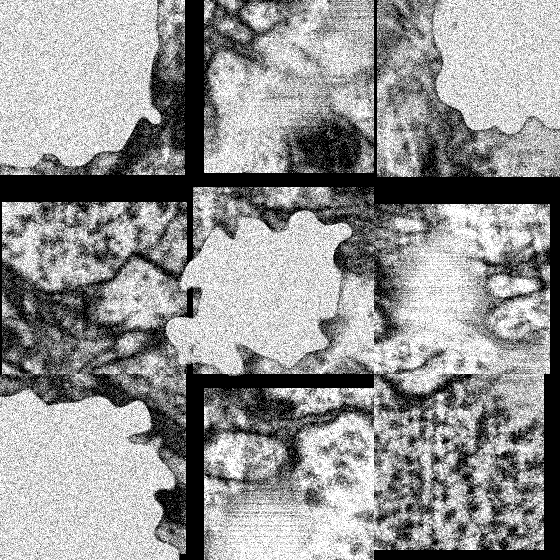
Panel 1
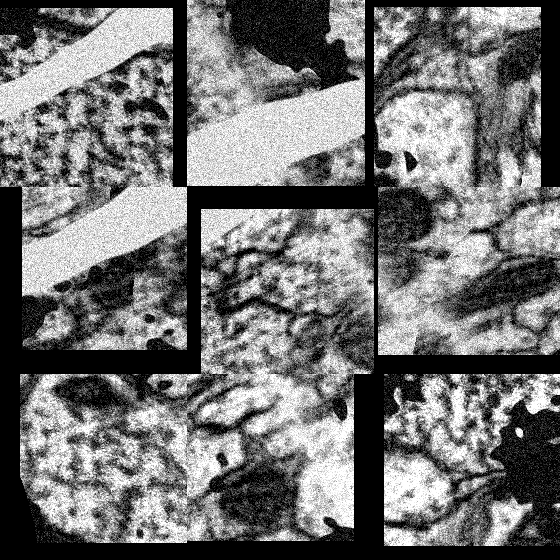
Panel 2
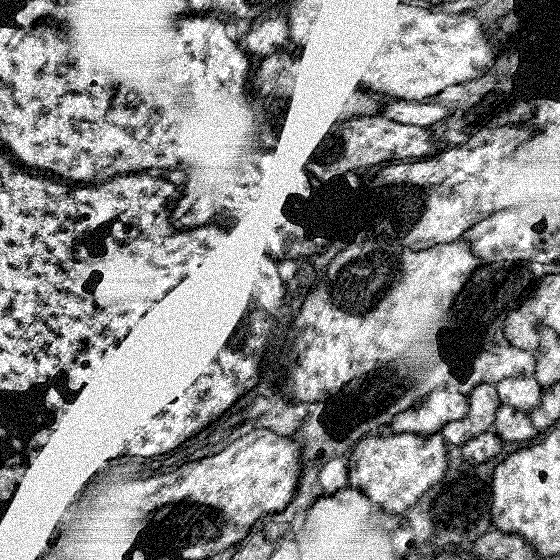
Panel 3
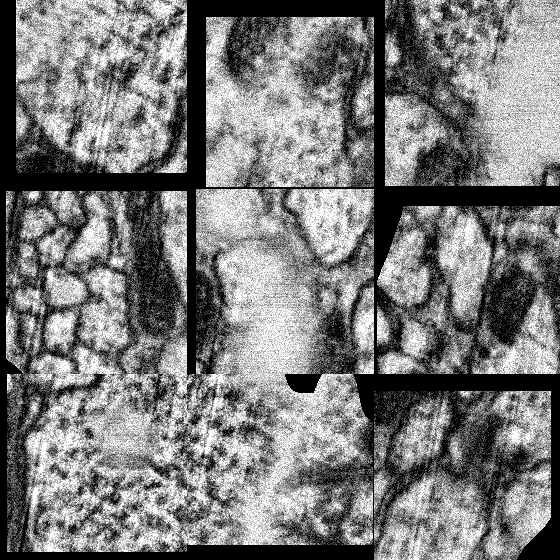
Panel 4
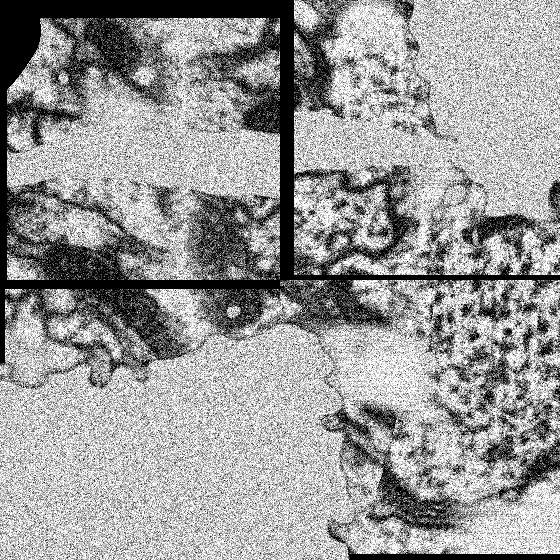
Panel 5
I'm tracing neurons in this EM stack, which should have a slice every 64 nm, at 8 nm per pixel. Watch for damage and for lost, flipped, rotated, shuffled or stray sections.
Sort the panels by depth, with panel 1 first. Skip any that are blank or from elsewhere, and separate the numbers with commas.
1, 4, 2, 3, 5

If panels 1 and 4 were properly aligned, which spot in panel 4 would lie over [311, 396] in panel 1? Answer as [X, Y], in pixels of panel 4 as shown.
[506, 412]

